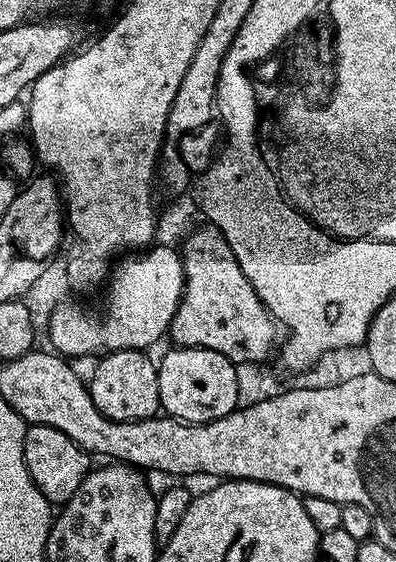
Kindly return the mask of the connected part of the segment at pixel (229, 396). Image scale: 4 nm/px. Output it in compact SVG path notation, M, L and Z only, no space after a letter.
M174 346L171 349L171 352L163 354L162 360L157 361L161 411L165 415L173 416L176 420L184 420L188 424L207 424L216 418L224 418L238 407L235 364L224 358L224 354L207 348Z

